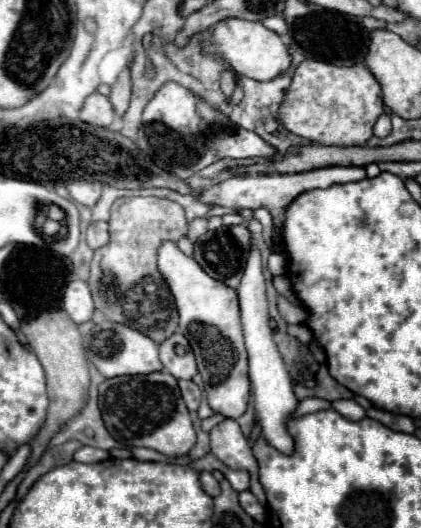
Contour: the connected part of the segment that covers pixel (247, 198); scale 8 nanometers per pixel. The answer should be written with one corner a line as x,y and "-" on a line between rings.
323,167
323,169
313,169
305,173
293,173
293,175
249,175
249,177
231,177
221,183
211,185
199,195
201,203
209,205
223,205
229,209
259,209
265,207
271,211
274,222
274,242
280,253
287,256
281,238
281,231
285,222
284,209
293,203
301,193
311,191
311,189
327,189
333,183
353,183
365,179
365,169
363,167

